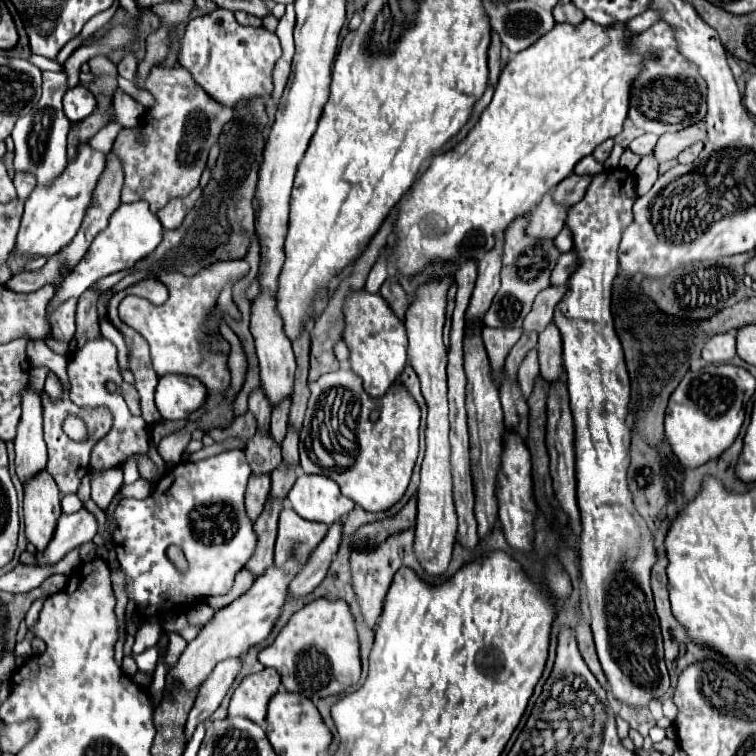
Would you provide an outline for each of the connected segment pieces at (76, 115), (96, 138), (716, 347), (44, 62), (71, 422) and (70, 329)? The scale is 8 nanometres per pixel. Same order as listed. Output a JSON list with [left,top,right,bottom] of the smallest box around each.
[[62,86,96,122],[89,122,123,154],[702,332,736,362],[29,55,63,72],[64,416,86,438],[52,298,76,342]]

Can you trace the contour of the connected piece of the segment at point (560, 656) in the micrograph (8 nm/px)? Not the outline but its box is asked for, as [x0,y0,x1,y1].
[552,626,598,694]

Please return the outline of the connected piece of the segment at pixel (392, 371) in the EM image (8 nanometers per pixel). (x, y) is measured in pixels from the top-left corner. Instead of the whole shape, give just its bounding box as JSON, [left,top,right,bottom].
[344,290,408,398]

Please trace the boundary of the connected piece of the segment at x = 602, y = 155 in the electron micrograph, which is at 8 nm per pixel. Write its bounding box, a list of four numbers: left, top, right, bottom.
[592,140,614,162]

